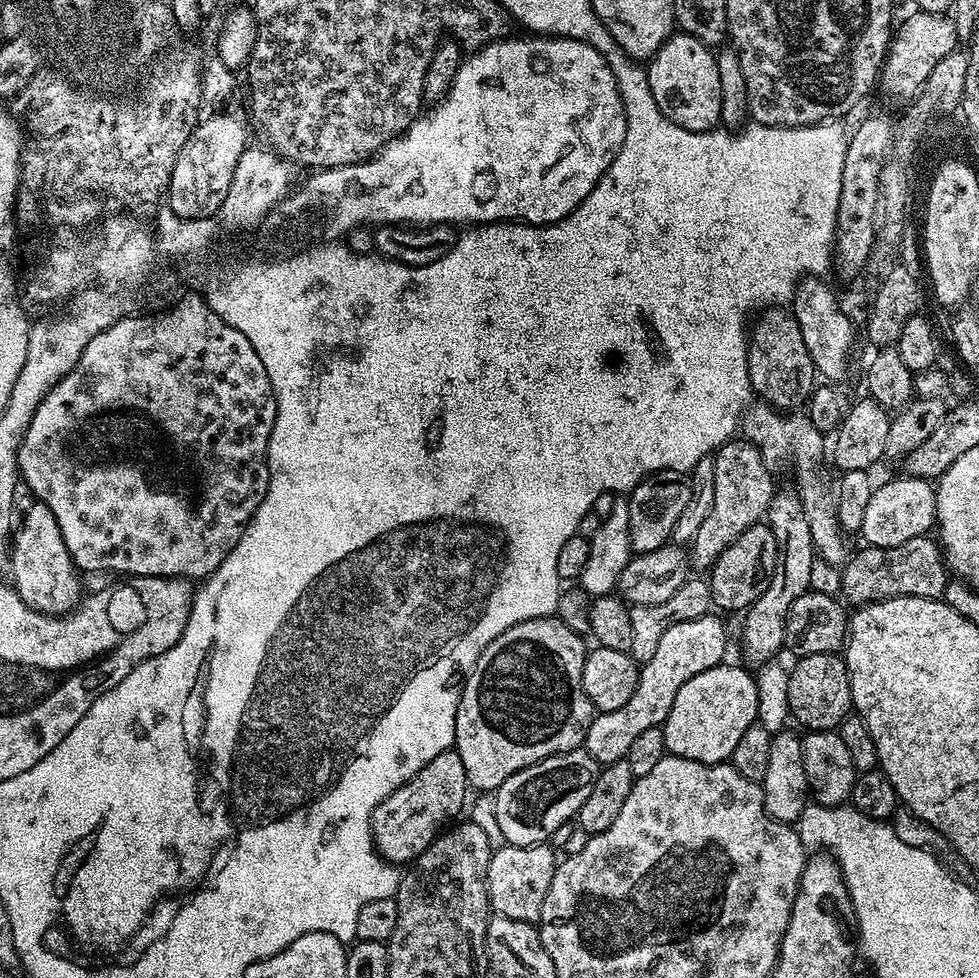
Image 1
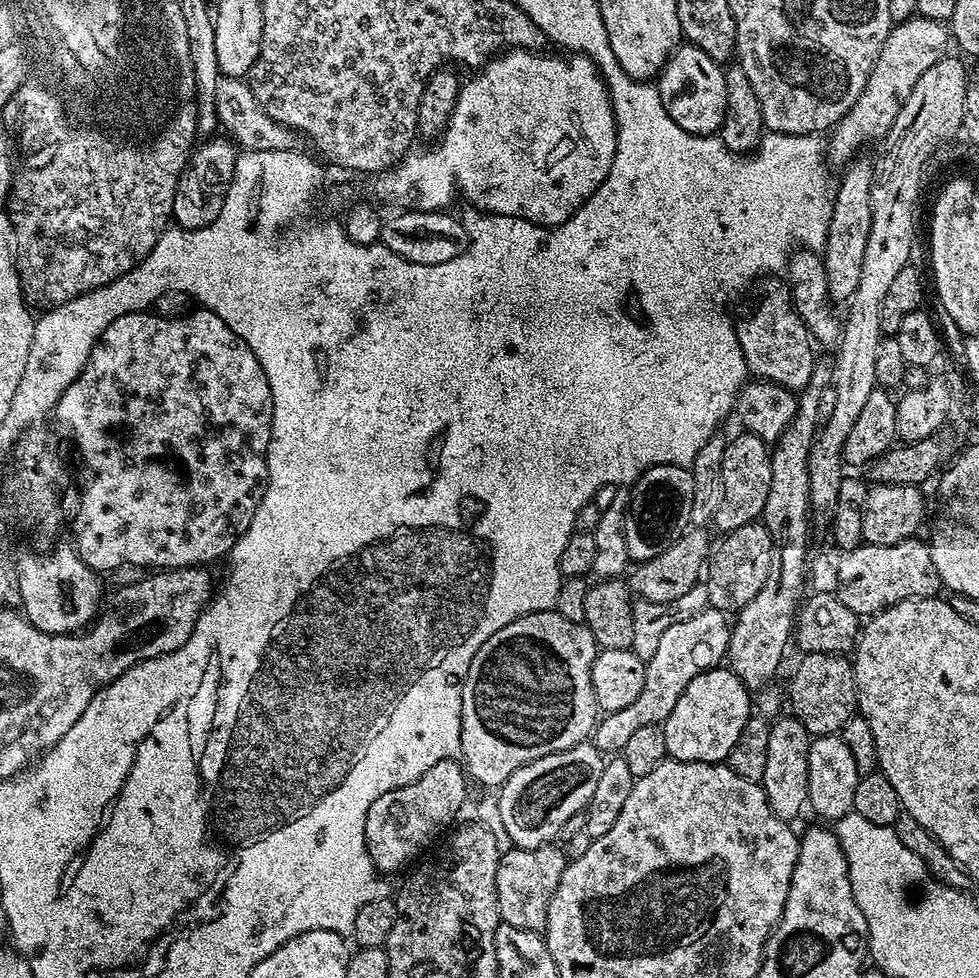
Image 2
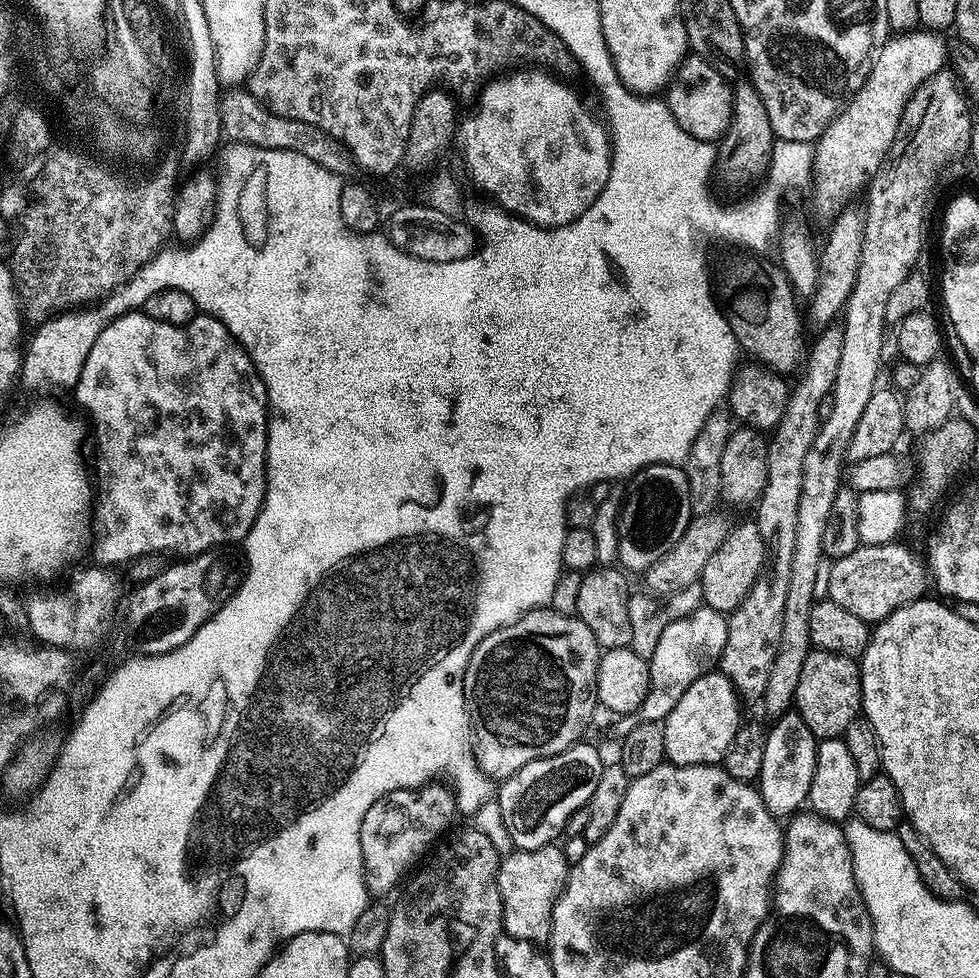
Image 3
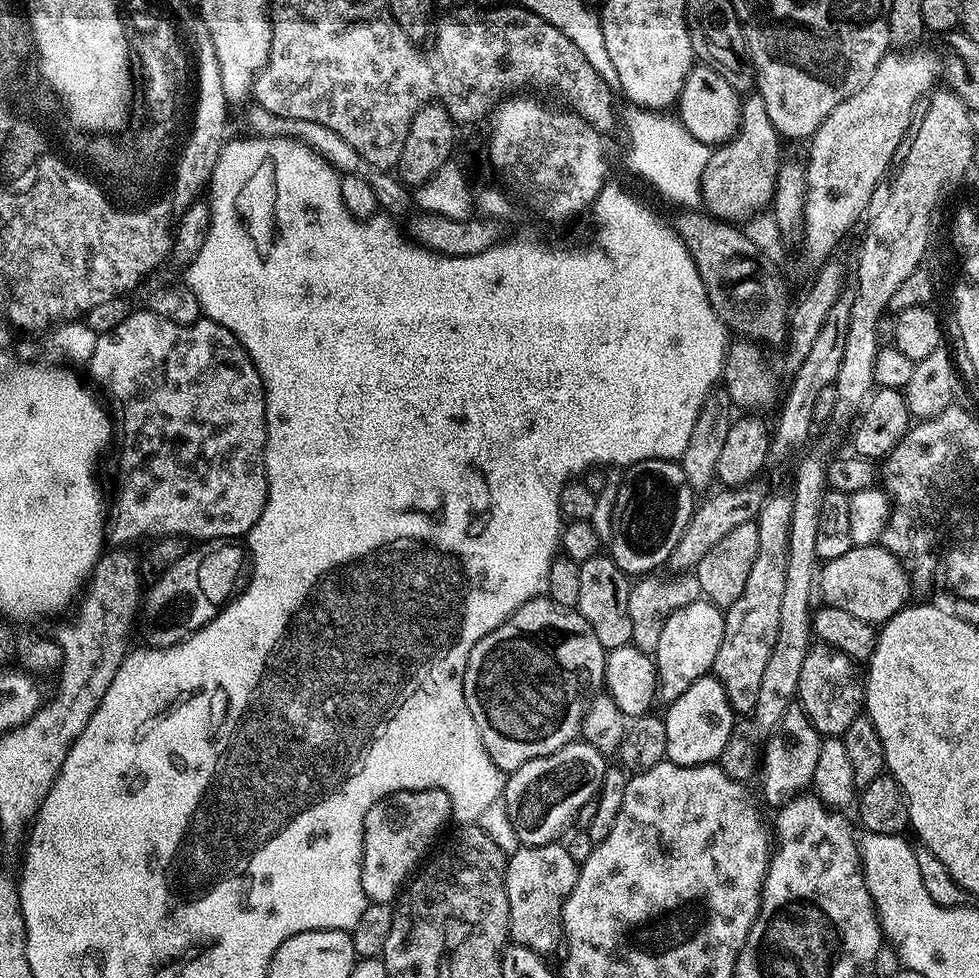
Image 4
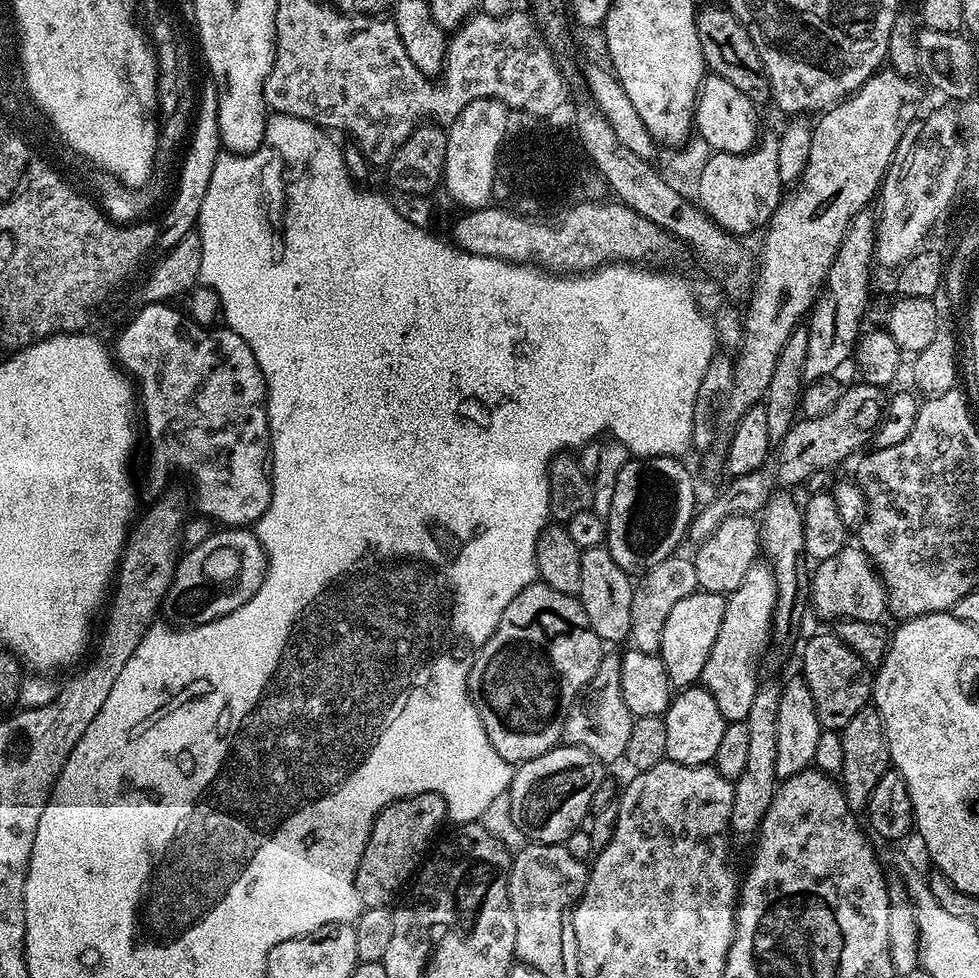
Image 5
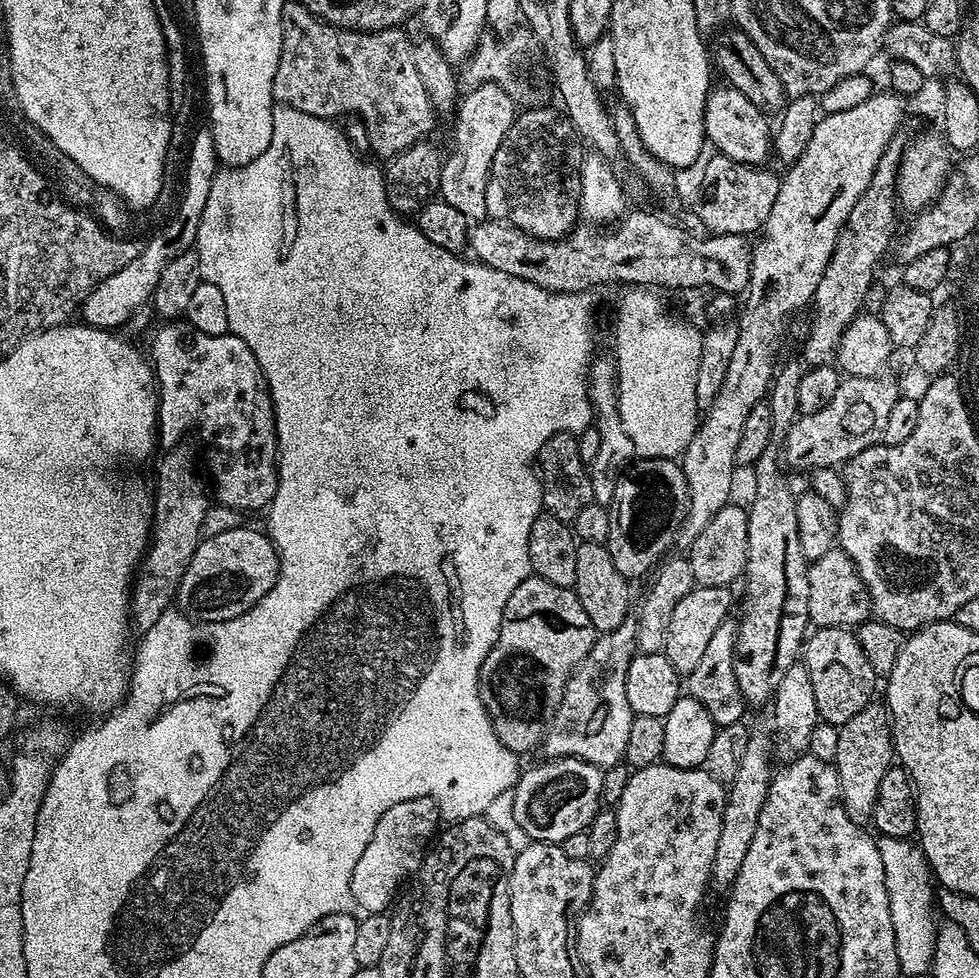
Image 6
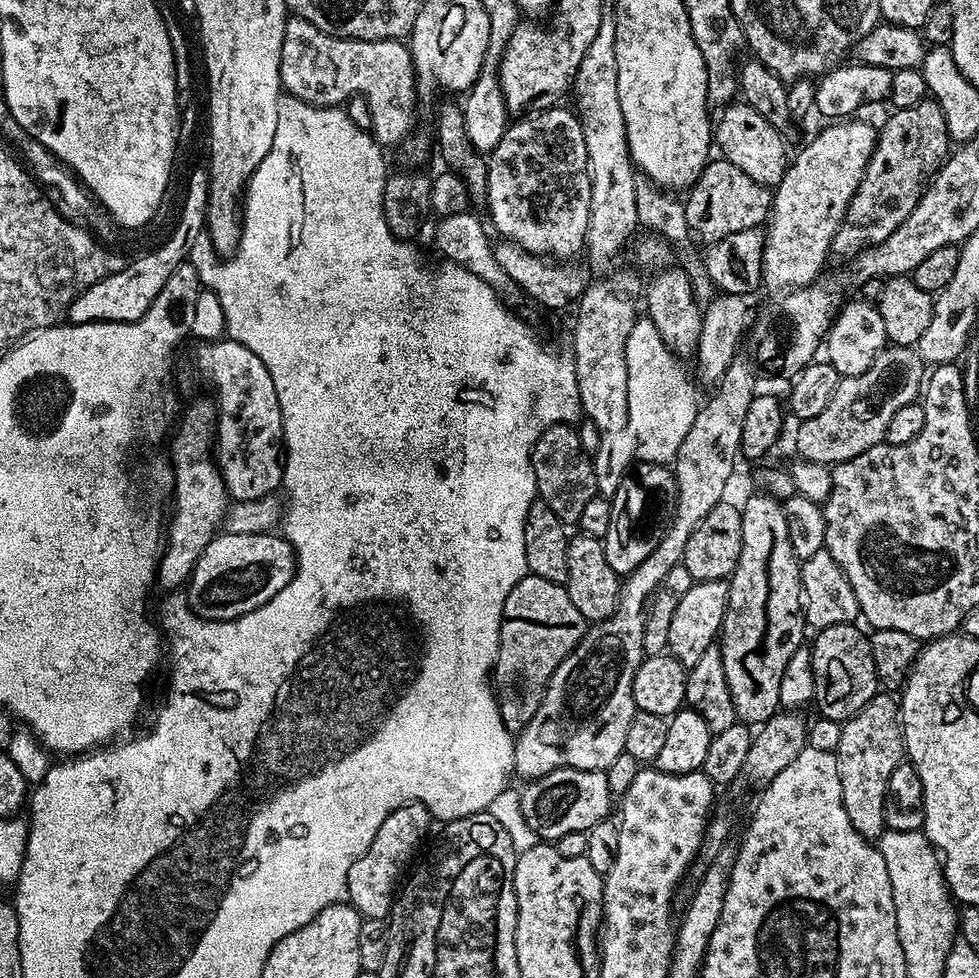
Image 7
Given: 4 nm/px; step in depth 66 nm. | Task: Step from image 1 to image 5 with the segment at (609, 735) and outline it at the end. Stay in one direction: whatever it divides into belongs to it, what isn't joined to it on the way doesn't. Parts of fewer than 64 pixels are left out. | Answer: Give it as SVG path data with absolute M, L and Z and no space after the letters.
M703 590L682 598L682 602L670 609L666 626L662 626L658 655L666 666L673 689L691 688L699 681L702 666L706 666L706 658L710 654L710 646L714 646L714 638L718 638L718 629L722 627L722 614L726 614L726 597Z

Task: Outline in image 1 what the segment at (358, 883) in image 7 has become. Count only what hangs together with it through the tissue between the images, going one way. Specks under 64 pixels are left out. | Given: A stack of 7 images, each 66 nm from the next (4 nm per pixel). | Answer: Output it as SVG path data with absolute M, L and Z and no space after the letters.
M454 750L438 754L433 760L426 762L426 766L418 770L418 774L398 786L398 790L394 790L394 794L387 796L374 810L372 841L376 843L377 852L389 864L397 866L404 866L418 859L435 842L436 837L457 819L455 816L463 808L465 811L468 795L470 796L470 789L466 766L462 766L460 755Z

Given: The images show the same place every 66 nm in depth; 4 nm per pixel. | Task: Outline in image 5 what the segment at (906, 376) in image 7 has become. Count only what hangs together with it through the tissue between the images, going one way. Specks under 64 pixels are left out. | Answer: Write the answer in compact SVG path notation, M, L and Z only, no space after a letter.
M857 382L853 388L845 387L841 391L834 410L797 419L774 452L776 465L772 468L772 476L780 483L777 485L784 490L795 489L795 484L803 485L812 472L835 469L835 464L854 455L867 440L869 443L886 407L885 393L880 392L883 391L875 384Z

